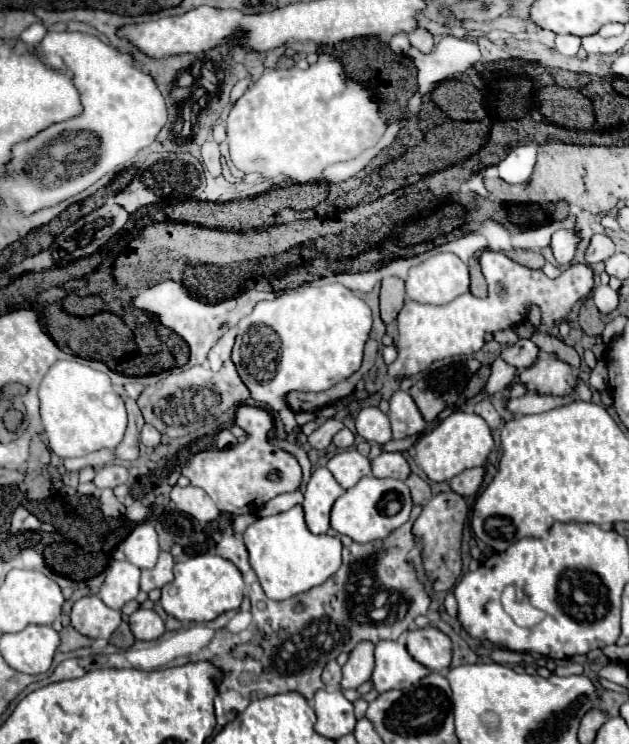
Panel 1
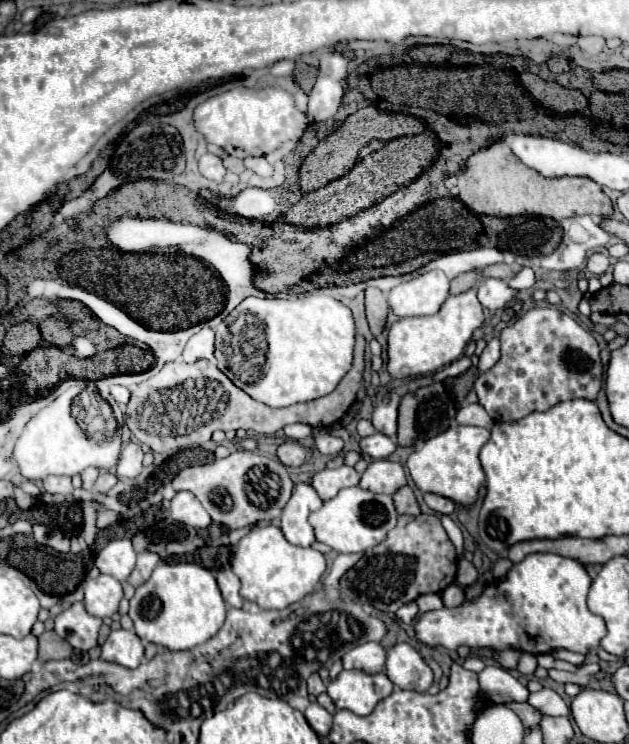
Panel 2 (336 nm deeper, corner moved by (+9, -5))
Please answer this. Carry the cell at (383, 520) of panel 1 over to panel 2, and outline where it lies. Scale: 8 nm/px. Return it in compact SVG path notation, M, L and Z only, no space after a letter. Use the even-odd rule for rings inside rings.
M342 488L336 498L324 502L324 506L310 516L316 540L324 542L336 552L366 552L368 548L380 544L386 534L396 526L396 510L392 496L374 494L362 488Z

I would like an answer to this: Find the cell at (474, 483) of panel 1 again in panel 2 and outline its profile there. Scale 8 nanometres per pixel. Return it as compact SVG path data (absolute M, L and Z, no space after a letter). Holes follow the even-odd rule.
M424 494L424 502L428 504L428 508L432 508L438 514L452 514L456 508L452 500L444 496L436 496L436 494Z

